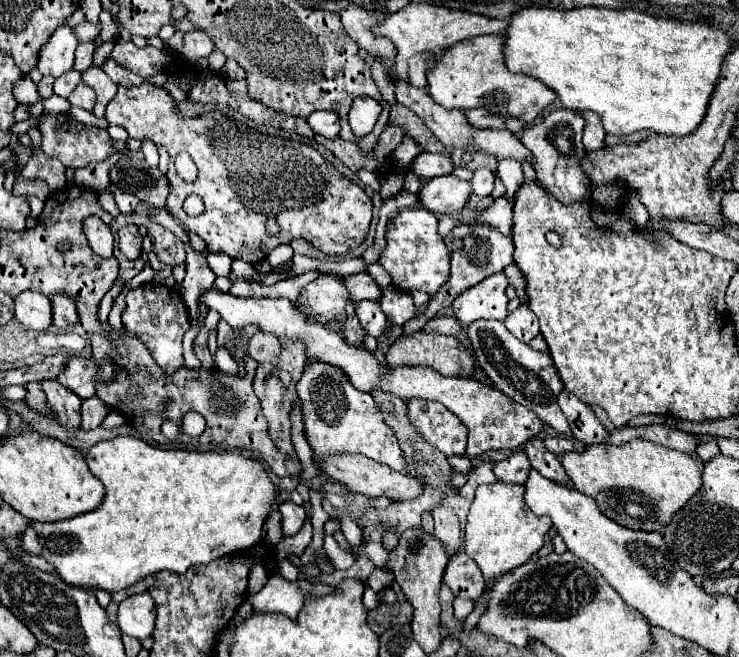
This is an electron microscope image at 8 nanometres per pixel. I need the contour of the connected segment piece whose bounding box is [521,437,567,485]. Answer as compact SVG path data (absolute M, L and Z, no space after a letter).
M533 437L529 443L523 445L521 449L527 457L529 457L529 463L533 469L537 469L543 477L549 477L551 481L557 481L557 483L563 483L567 485L567 475L565 475L565 469L561 467L561 461L557 455L549 453L543 445L541 439Z

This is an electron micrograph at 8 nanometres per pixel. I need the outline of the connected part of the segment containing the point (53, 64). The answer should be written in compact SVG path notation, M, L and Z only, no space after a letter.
M69 25L59 27L51 35L47 45L41 47L37 69L43 75L53 75L53 77L63 75L73 65L77 45L79 45L79 41L77 41L77 37L73 33L73 27L69 27Z

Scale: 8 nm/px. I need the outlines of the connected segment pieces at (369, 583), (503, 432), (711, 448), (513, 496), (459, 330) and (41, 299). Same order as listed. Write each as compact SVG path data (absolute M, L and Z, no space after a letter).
M375 567L375 571L365 579L363 585L365 585L365 587L371 587L371 589L377 593L377 591L379 591L383 585L387 585L387 583L389 583L389 585L393 583L393 573L391 573L391 575L385 575L385 571L383 571L381 567Z
M215 287L201 293L199 301L207 305L209 311L217 311L225 323L229 323L233 329L243 329L245 325L255 325L263 333L275 335L281 343L287 341L301 341L305 345L305 363L311 361L329 363L333 367L341 367L345 375L349 377L351 385L359 391L385 391L391 393L403 401L409 399L425 399L425 401L439 401L449 411L453 411L461 423L467 427L467 451L465 455L469 459L483 455L485 451L493 449L519 449L525 441L529 441L533 435L539 435L543 431L543 423L535 413L521 403L509 399L499 389L481 383L479 379L465 379L465 377L441 377L441 373L435 373L429 367L397 367L389 369L381 365L373 353L369 353L365 347L349 345L341 335L329 331L323 325L309 323L305 315L301 315L291 301L287 299L253 299L253 297L235 297L231 293L221 293Z
M709 441L709 443L699 445L699 447L695 449L695 453L697 453L703 461L709 461L709 459L713 459L713 457L717 457L717 455L719 455L719 447L717 447L717 443L715 443L715 441Z
M513 483L479 485L471 503L465 527L463 551L479 565L485 581L497 579L507 571L529 561L533 553L543 547L545 535L551 527L549 517L537 517L523 501L525 487Z
M437 315L433 319L429 319L423 327L425 333L441 333L441 335L455 335L463 345L472 349L471 343L463 327L457 323L457 319L453 317L445 317L445 315Z
M23 291L15 297L15 319L27 329L35 329L39 333L47 331L51 327L49 297L35 291Z

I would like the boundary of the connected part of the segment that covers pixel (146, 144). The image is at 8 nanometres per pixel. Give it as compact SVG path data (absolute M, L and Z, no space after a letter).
M148 139L142 141L142 151L148 165L157 166L159 163L159 155L156 145Z

